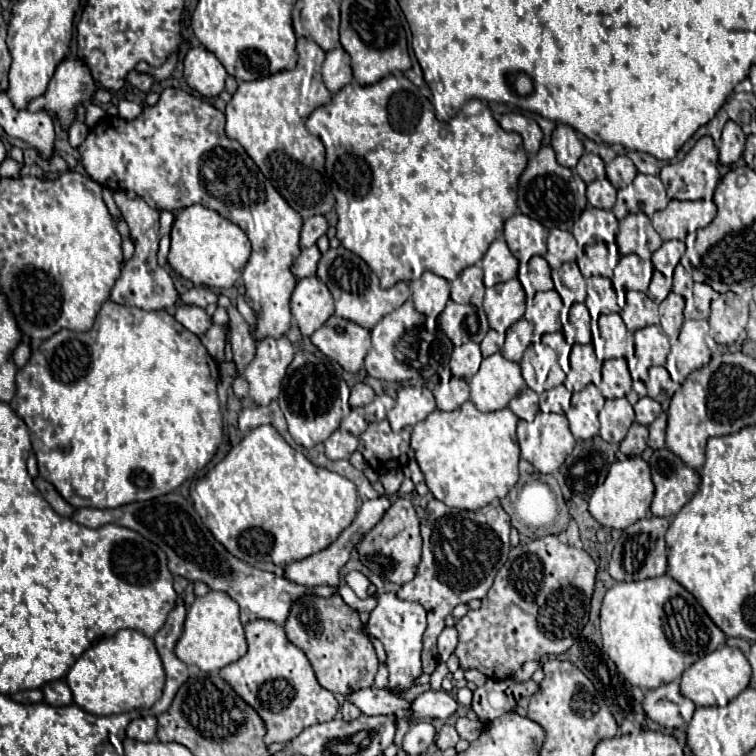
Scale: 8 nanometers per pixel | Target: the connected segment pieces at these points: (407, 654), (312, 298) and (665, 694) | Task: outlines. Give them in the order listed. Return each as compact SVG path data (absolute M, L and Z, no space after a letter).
M383 592L377 596L377 606L369 616L369 622L363 626L369 638L381 640L387 652L387 668L389 668L389 688L395 692L405 692L415 686L415 678L423 674L421 670L421 650L423 650L423 634L427 626L425 608L419 602L407 602L397 598L393 592Z
M301 278L291 296L291 314L303 336L311 336L333 314L333 296L317 278Z
M669 682L645 692L643 710L653 722L667 728L679 728L693 718L695 704L679 692L677 682Z

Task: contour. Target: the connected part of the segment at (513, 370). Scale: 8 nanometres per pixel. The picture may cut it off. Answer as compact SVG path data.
M499 352L483 358L479 372L469 380L471 402L481 412L501 410L525 386L517 362L503 358Z

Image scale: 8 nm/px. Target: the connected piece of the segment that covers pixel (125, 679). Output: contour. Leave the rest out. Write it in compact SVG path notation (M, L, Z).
M119 630L115 636L93 644L67 674L75 704L97 716L111 716L135 708L151 708L163 692L165 670L151 638L139 630Z

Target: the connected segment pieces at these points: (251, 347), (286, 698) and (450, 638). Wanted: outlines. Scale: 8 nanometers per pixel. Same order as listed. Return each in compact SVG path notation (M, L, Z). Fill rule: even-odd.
M220 294L218 305L229 310L229 338L233 350L233 362L237 366L237 372L241 374L247 368L247 364L255 358L255 340L243 316L237 312L237 308L232 305L228 297Z
M253 620L245 624L245 638L249 644L247 654L221 668L221 678L265 720L267 744L291 742L301 730L335 718L339 704L333 692L319 686L307 656L287 640L283 626L269 620Z
M445 628L439 636L439 658L441 658L441 662L447 662L447 658L455 652L455 648L457 648L457 630Z

